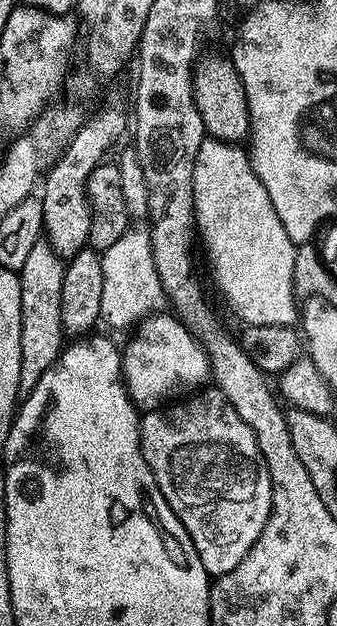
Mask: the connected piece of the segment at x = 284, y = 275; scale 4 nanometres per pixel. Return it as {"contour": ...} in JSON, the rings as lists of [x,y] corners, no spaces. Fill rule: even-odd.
{"contour":[[[212,137],[203,140],[195,157],[193,200],[200,242],[205,242],[209,259],[213,262],[213,275],[217,278],[226,301],[242,319],[240,322],[245,325],[254,323],[293,327],[299,319],[299,305],[293,293],[297,247],[291,237],[287,237],[287,229],[283,229],[283,221],[279,221],[279,213],[275,213],[275,205],[271,205],[271,197],[267,197],[267,189],[263,189],[263,181],[259,181],[259,177],[253,172],[244,146],[225,143]]]}

